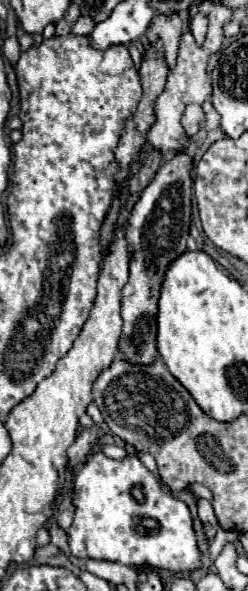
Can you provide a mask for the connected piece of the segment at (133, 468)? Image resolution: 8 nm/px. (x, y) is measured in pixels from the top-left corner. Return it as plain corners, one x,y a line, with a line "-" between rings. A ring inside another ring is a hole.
102,452
88,456
74,476
74,522
66,530
76,558
108,560
128,568
158,568
170,572
194,572
202,566
202,552
184,500
160,488
156,476
136,458
112,460

